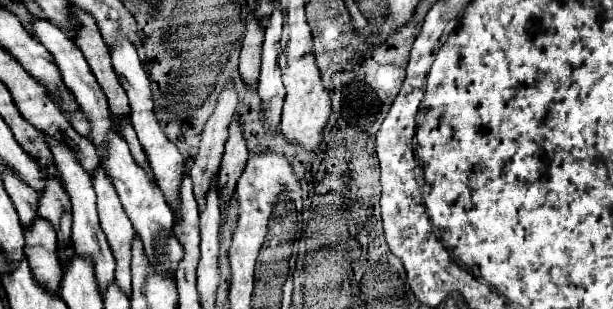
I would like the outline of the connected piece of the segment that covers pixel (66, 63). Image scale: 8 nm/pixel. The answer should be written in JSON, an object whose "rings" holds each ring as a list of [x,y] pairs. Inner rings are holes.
{"rings":[[[36,18],[36,20],[34,20],[34,32],[36,32],[36,38],[38,38],[38,40],[46,46],[46,50],[50,50],[50,54],[54,56],[56,66],[58,66],[60,72],[62,72],[64,84],[70,88],[70,92],[74,94],[76,102],[80,104],[82,112],[86,114],[86,118],[88,118],[88,122],[90,122],[90,138],[92,138],[94,144],[102,150],[102,148],[106,146],[108,134],[112,132],[112,124],[110,124],[112,118],[110,118],[110,112],[108,112],[106,96],[104,96],[100,84],[96,82],[96,78],[94,78],[94,74],[92,74],[92,70],[90,70],[86,58],[82,56],[80,48],[78,48],[72,40],[68,40],[66,34],[64,34],[58,26],[50,24],[50,20],[38,20],[38,18]]]}

